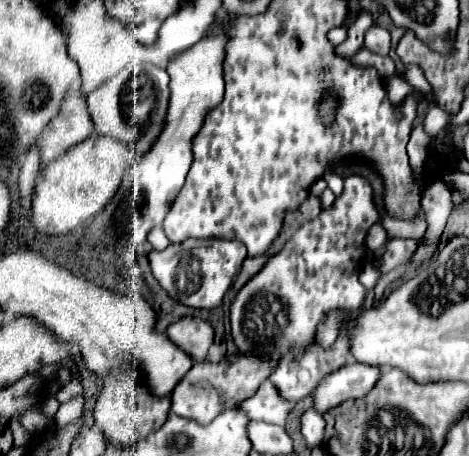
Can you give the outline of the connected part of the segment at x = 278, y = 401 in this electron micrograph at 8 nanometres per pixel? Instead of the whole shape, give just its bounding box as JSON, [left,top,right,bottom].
[240,380,294,426]

